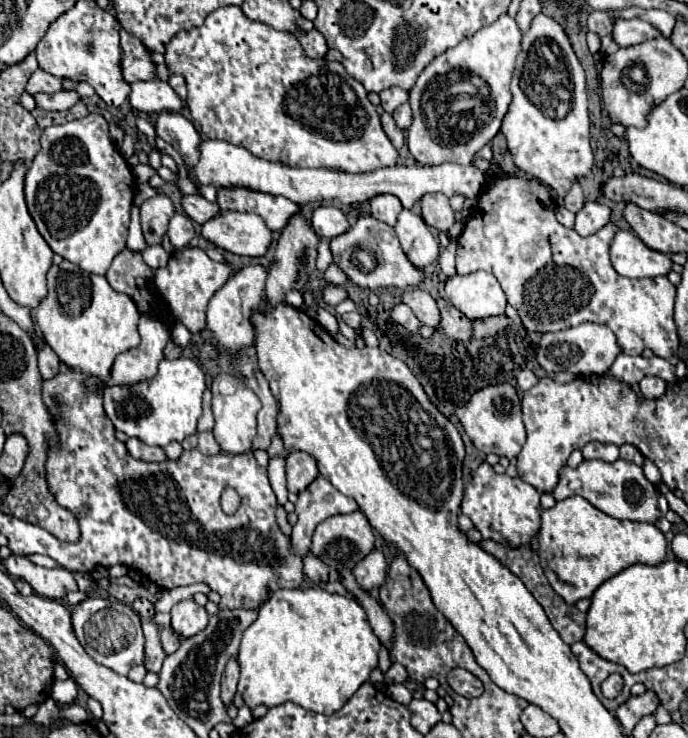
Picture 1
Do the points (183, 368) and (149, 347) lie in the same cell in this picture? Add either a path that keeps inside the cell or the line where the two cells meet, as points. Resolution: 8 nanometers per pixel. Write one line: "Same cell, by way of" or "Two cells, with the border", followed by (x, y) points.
Two cells, with the border (106, 384), (130, 385), (138, 383), (142, 380), (151, 380), (157, 374), (159, 363), (165, 358)

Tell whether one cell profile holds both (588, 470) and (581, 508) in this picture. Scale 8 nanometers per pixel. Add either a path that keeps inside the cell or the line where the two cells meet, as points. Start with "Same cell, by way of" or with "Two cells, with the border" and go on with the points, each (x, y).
Two cells, with the border (556, 501), (581, 495), (591, 505), (600, 509), (603, 513), (619, 519), (619, 521), (629, 520), (639, 523), (656, 524)

